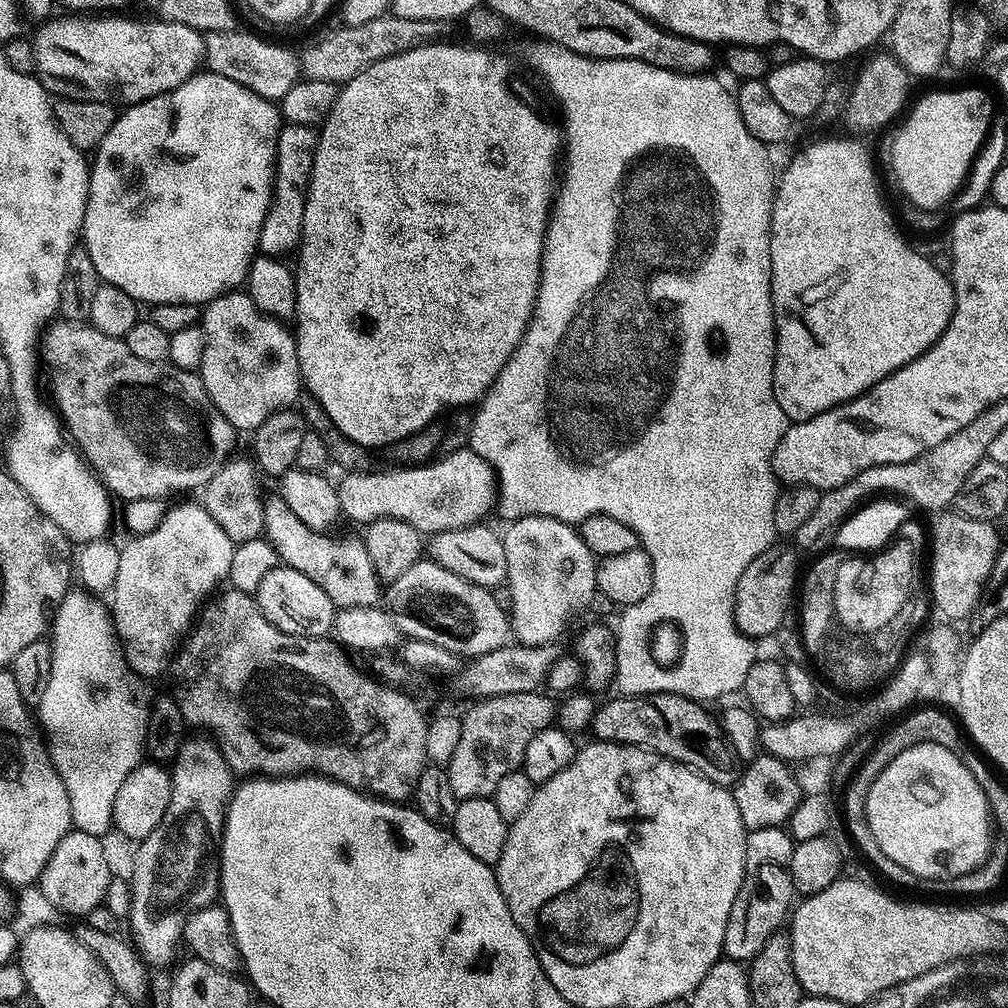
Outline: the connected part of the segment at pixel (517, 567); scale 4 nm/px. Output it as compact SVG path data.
M521 516L520 519L511 521L507 525L508 529L503 529L504 549L506 550L506 570L508 571L508 579L506 581L506 589L508 588L508 596L512 599L512 608L510 604L510 632L519 643L526 646L542 646L543 644L551 644L559 641L559 636L563 634L564 627L575 618L579 612L587 613L591 606L591 599L597 592L596 587L596 565L597 557L593 556L592 551L586 546L586 542L582 542L579 531L573 525L563 524L560 520L555 520L549 516Z

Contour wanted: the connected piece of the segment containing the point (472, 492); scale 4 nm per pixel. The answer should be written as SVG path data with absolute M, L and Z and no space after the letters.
M468 448L441 455L423 466L389 469L389 472L347 473L344 481L336 484L341 513L359 526L376 520L397 520L414 526L414 530L422 534L431 534L479 524L491 508L493 511L497 507L496 474L477 452Z

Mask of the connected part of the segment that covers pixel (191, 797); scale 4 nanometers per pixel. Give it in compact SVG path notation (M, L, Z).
M185 739L180 745L170 772L172 789L170 790L170 806L166 806L166 814L162 814L162 822L145 840L135 845L136 857L132 860L132 905L126 921L132 927L131 943L140 954L140 959L153 969L164 968L182 948L184 927L190 913L199 908L211 908L217 903L222 892L222 865L218 851L218 841L224 830L224 818L228 801L234 791L234 773L228 767L220 749L211 739Z

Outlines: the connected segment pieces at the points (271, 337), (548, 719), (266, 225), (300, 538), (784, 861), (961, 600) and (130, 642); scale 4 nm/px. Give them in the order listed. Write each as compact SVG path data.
M233 290L208 301L202 308L202 327L206 350L202 350L198 375L206 386L206 394L210 394L210 402L214 402L214 406L222 410L226 422L230 422L241 433L255 432L262 422L266 422L266 418L270 418L270 414L291 409L301 399L302 381L296 337L289 329L288 332L284 329L287 327L281 321L260 312L247 291Z
M540 690L489 696L477 699L473 704L476 705L468 713L463 713L462 735L454 750L454 758L450 758L446 766L457 801L491 797L498 781L523 765L530 738L553 727L557 719L557 701Z
M285 123L281 127L276 139L276 177L272 183L272 201L266 210L266 218L262 222L262 234L260 235L259 251L266 256L277 258L287 257L287 252L295 253L300 247L300 235L302 234L302 218L306 214L306 198L310 178L314 170L314 154L316 153L316 142L318 132L310 126L298 126L297 124Z
M278 494L265 499L264 503L264 530L263 535L268 543L274 546L279 563L285 568L293 568L298 574L306 574L314 586L322 586L323 592L330 597L330 602L336 605L337 609L350 607L370 607L379 605L382 600L382 586L370 566L370 554L366 554L366 546L359 535L336 536L325 534L318 530L312 530L306 526L306 522L300 521L294 510L286 506L286 502Z
M783 827L779 828L754 828L745 835L746 858L744 859L744 877L742 886L738 890L738 898L734 898L734 906L730 910L730 918L726 922L726 934L724 935L723 955L727 959L737 962L751 962L766 946L768 940L777 935L780 927L785 927L793 907L794 889L792 887L792 875L788 872L788 863L792 857L794 841Z
M944 510L932 520L932 604L948 622L971 617L980 601L984 583L994 570L994 562L1002 547L997 525L990 520L963 516L955 510Z
M199 503L171 507L158 530L132 536L129 541L120 548L117 580L110 591L112 623L124 647L128 667L137 676L149 678L163 672L165 675L194 617L221 587L219 584L227 581L234 545Z

